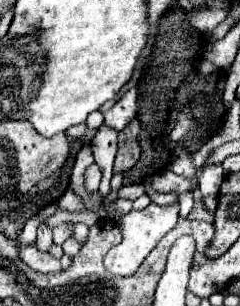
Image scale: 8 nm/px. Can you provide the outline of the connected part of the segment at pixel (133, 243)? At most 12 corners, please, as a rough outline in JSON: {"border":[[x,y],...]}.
{"border":[[178,203],[150,205],[116,221],[124,239],[104,267],[132,275],[176,227]]}

